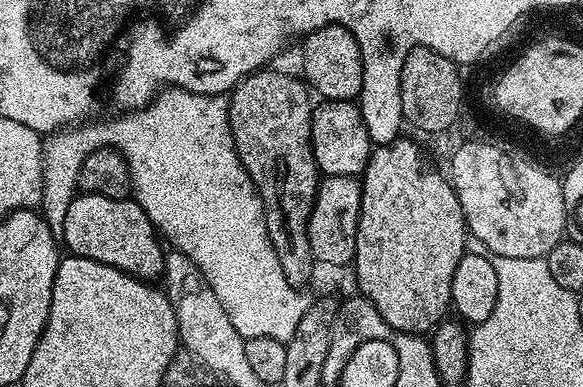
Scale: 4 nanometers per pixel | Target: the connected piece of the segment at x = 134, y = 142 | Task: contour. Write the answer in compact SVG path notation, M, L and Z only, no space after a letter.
M168 87L160 91L146 107L120 114L123 115L120 119L107 119L104 123L87 121L54 132L43 148L41 214L51 232L57 237L62 236L63 214L77 194L81 161L85 161L85 157L97 149L114 147L123 154L129 165L135 202L145 209L156 232L168 244L171 242L174 250L185 253L185 257L189 257L189 261L193 261L201 273L205 273L205 281L213 285L213 293L217 293L221 309L229 313L233 329L237 329L244 340L273 337L286 343L293 337L297 325L301 325L309 299L302 295L302 290L292 287L285 273L281 273L281 261L277 261L277 253L269 241L263 202L249 173L241 165L231 136L227 105L228 100L222 95L198 95L180 87Z

